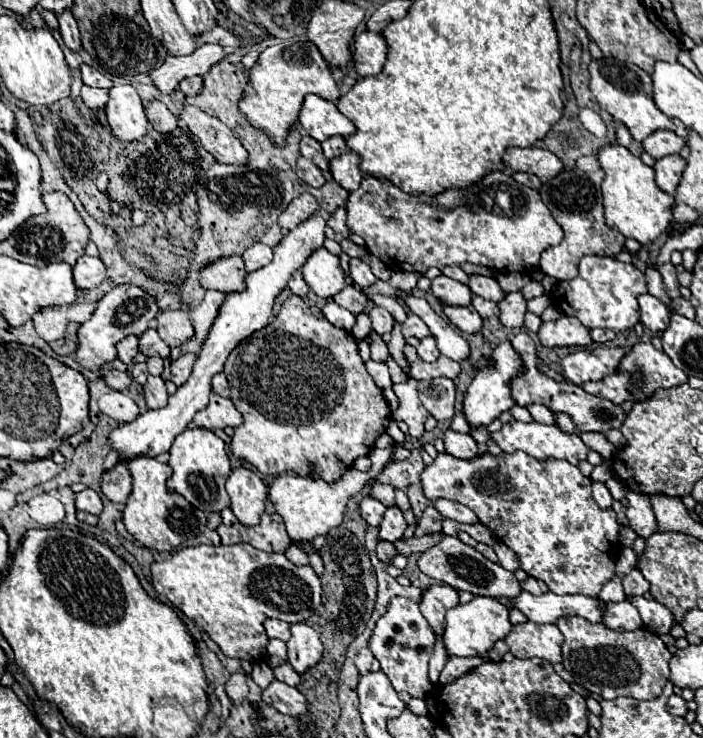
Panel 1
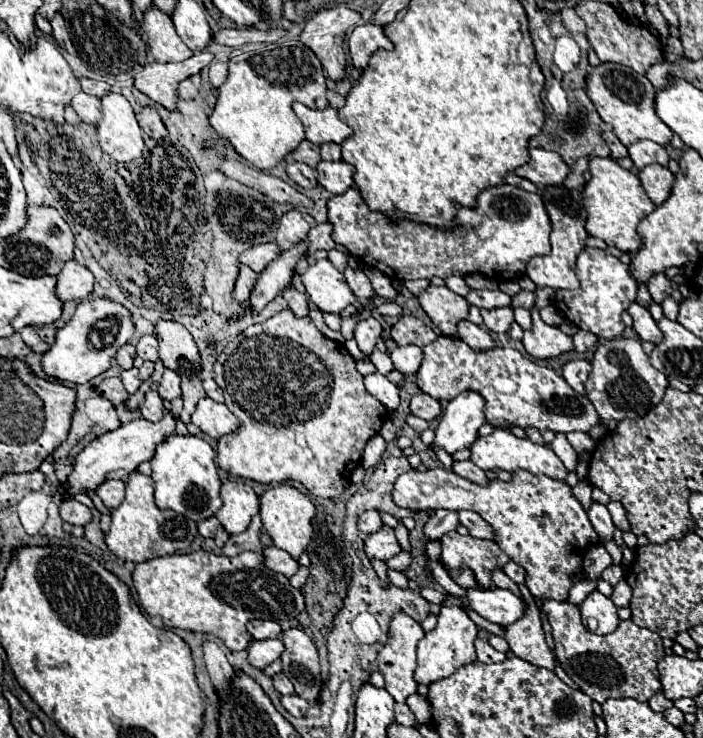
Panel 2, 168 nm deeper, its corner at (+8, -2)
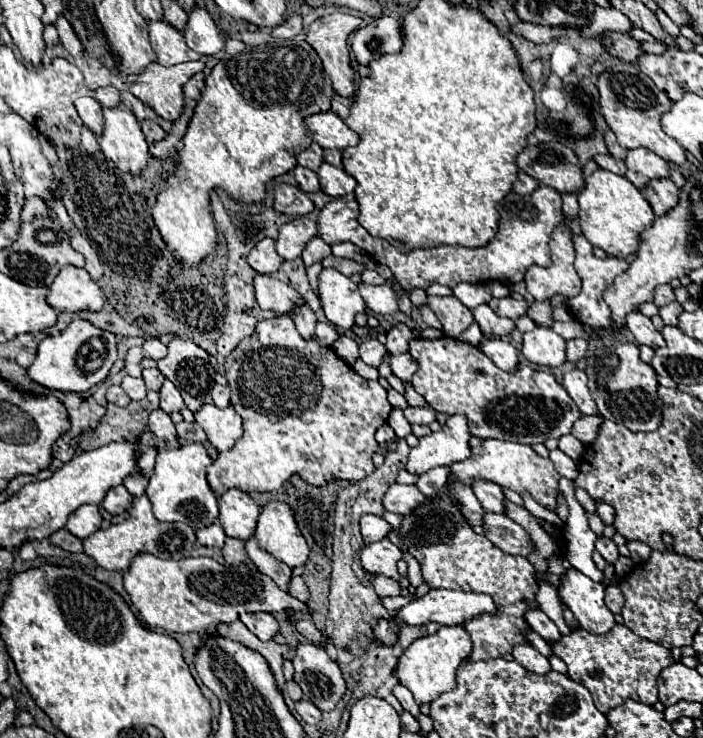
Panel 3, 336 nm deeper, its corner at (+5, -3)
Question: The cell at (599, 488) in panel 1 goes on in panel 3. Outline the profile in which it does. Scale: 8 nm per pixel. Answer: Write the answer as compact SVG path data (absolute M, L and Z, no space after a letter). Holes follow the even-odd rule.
M603 534L597 538L597 544L595 544L595 548L601 552L601 556L607 560L607 562L615 562L617 558L619 558L619 552L617 552L617 546L615 546L615 542L611 540L611 538L605 538Z

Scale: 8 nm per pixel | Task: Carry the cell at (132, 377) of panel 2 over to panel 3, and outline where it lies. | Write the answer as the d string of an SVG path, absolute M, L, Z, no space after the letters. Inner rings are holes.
M125 376L121 386L123 386L123 390L127 392L127 396L129 396L131 400L141 400L141 398L145 398L145 394L147 394L147 388L145 388L145 382L143 382L143 378Z

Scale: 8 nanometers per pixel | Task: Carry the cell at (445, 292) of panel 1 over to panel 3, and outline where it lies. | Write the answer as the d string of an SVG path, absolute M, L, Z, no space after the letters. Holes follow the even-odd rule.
M427 296L427 306L435 312L443 324L443 332L451 338L459 338L473 324L473 314L455 296Z

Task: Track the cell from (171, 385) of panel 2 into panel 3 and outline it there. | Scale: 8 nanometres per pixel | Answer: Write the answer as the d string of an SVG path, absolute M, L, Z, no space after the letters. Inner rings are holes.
M165 380L163 382L159 394L161 394L161 410L165 410L167 414L169 412L179 412L185 406L179 390L175 388L175 384L171 380Z

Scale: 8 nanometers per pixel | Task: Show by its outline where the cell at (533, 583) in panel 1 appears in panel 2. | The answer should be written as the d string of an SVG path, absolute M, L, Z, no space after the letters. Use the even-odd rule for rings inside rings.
M544 601L544 611L548 613L552 625L556 657L560 659L562 669L570 675L580 691L588 693L600 705L610 697L632 697L636 701L648 701L662 689L656 665L666 653L658 633L614 631L612 637L600 637L584 629L578 605L564 601Z

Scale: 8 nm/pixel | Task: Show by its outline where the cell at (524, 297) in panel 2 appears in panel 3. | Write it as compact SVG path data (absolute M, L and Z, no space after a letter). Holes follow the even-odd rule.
M531 302L527 316L537 322L537 326L551 326L553 318L551 318L551 304L549 302Z

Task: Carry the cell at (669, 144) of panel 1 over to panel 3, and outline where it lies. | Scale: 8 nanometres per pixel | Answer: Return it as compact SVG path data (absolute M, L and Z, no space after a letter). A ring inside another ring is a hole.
M647 148L629 150L625 164L627 164L625 176L639 190L643 190L647 186L647 182L653 178L667 178L669 176L669 162L663 160L661 156L657 156L655 152L647 150Z

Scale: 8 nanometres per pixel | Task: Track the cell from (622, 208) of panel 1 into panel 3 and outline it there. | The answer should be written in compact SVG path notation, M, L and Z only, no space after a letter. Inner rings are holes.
M599 168L585 178L585 186L579 190L579 224L583 236L593 246L603 248L607 254L617 258L635 254L641 230L649 228L653 220L653 208L645 200L643 192L635 188L625 176L617 176L609 170Z

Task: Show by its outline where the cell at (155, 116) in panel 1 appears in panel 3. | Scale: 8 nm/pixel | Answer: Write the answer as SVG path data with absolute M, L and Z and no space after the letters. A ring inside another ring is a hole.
M141 120L141 128L143 128L147 142L159 142L159 140L167 138L167 132L153 120Z

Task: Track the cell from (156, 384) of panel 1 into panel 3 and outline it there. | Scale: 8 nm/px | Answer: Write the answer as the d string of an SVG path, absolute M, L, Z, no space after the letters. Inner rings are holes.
M161 408L153 410L149 414L149 430L159 438L159 440L165 440L165 442L175 442L177 440L177 432L175 432L175 424L171 422L169 414L163 412Z

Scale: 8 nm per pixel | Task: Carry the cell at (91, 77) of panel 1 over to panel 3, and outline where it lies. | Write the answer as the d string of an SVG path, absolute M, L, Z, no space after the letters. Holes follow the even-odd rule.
M105 86L105 88L97 88L91 92L91 96L101 104L101 106L117 106L121 102L121 96L119 96L119 90L113 88L113 86Z

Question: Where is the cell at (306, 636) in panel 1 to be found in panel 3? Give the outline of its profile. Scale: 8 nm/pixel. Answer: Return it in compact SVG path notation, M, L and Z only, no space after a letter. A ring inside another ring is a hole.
M301 642L293 654L293 666L293 680L301 686L305 698L323 712L333 710L345 692L345 680L327 652L311 642Z

